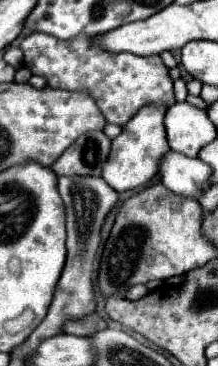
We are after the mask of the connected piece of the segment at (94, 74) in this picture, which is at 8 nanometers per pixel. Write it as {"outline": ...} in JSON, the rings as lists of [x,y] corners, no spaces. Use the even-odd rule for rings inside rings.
{"outline":[[[31,33],[21,41],[21,51],[25,53],[23,65],[31,69],[33,75],[47,79],[53,89],[85,91],[97,99],[97,105],[105,119],[115,125],[125,125],[141,107],[147,103],[171,107],[175,103],[173,81],[169,79],[169,69],[163,65],[159,55],[137,57],[133,53],[111,55],[91,45],[91,37],[79,35],[77,39],[59,41],[45,33]]]}

